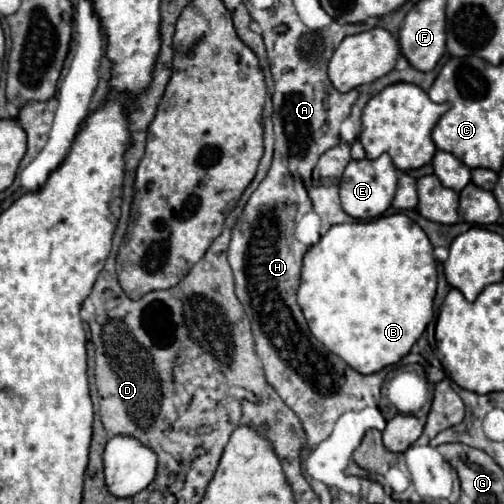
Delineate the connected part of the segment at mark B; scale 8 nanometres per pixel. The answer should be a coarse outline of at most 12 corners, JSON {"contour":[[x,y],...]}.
{"contour":[[404,213],[304,255],[312,335],[372,375],[434,317],[436,259]]}

